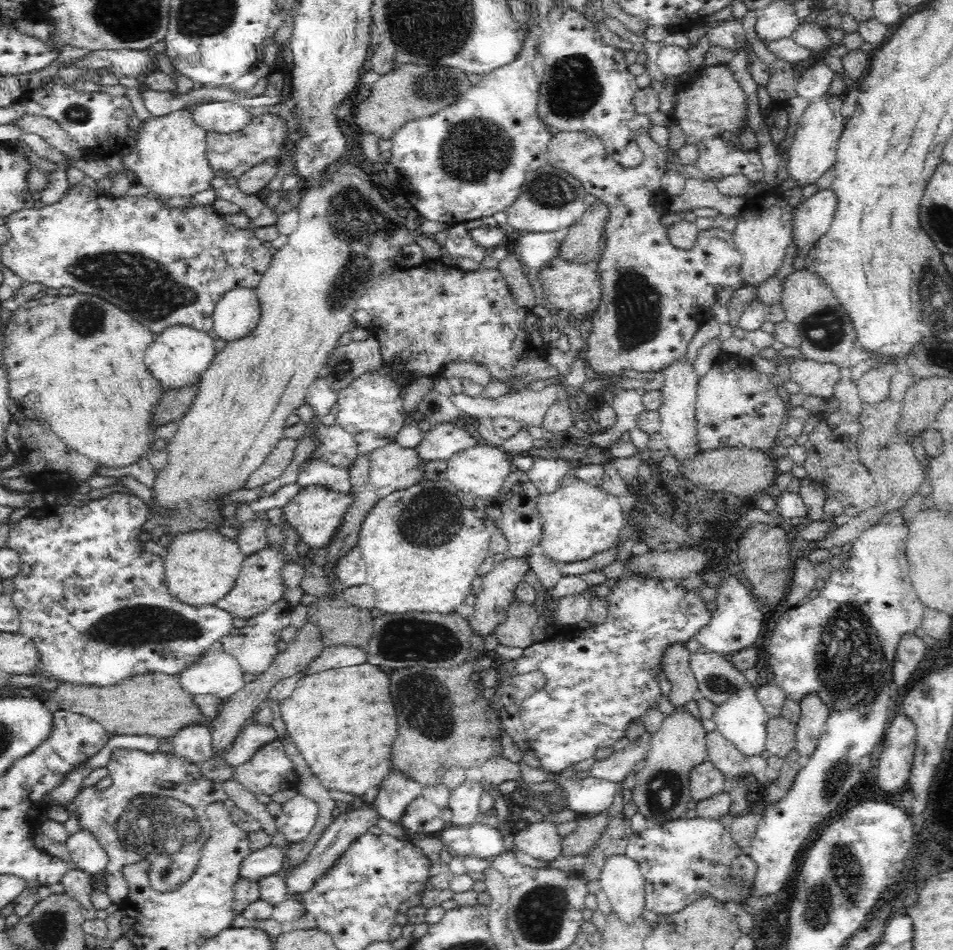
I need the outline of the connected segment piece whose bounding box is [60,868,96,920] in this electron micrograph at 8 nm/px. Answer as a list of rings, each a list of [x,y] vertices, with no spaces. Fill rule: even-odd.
[[[69,868],[60,882],[64,885],[65,893],[75,898],[82,905],[82,912],[85,920],[94,920],[96,908],[92,903],[92,879],[90,875],[76,868]]]

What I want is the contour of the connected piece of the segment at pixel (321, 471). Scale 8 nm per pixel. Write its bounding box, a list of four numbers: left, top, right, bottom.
[296,459,352,493]

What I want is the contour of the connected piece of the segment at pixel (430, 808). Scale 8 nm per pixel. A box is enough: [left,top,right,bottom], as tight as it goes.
[400,796,448,837]

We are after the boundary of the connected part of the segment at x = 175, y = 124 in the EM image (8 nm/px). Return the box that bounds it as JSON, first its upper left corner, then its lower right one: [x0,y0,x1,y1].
[122,109,214,198]

